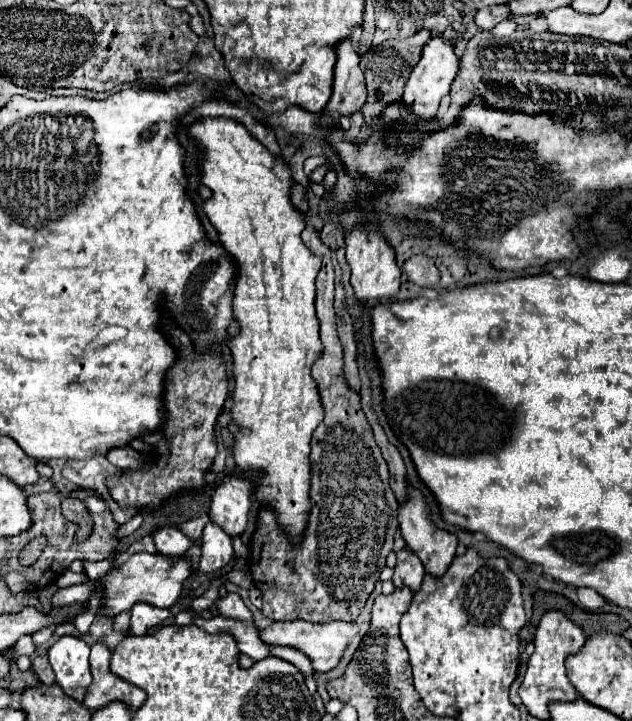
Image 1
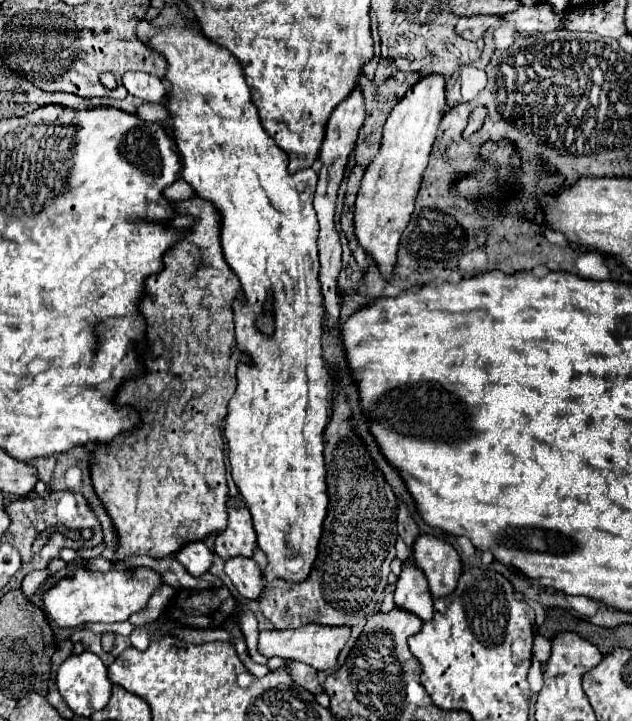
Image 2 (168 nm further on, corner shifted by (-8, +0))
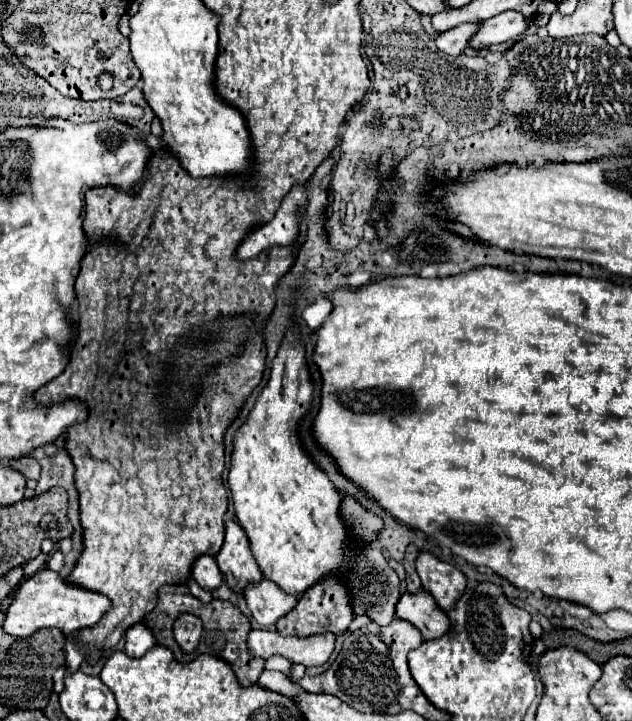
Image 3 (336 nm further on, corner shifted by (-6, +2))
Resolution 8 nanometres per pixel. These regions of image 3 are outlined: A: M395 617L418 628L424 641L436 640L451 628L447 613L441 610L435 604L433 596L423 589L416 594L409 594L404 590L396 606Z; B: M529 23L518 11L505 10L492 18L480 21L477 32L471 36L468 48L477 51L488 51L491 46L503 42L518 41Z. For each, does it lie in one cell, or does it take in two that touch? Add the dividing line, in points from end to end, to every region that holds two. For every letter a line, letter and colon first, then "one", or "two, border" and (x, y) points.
A: one
B: one

